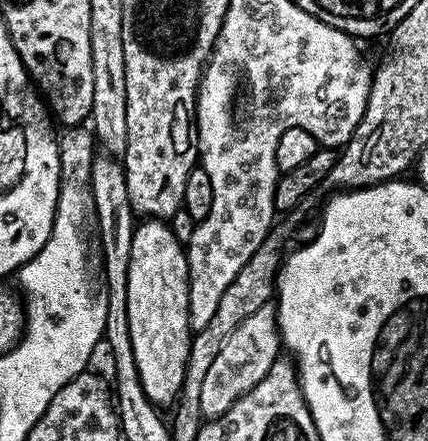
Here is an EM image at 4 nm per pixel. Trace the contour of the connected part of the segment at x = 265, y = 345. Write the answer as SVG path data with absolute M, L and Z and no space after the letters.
M272 302L262 304L258 312L246 316L238 328L230 334L230 340L222 344L218 357L213 361L209 371L206 372L205 382L202 384L200 397L200 412L205 419L219 420L223 418L230 407L241 398L281 357L282 343L280 341L280 326L276 322L276 308Z

